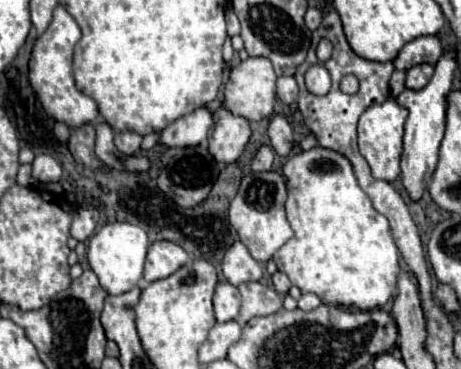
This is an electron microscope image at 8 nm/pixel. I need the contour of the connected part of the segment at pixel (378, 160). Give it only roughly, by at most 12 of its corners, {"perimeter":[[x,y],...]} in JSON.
{"perimeter":[[389,97],[359,119],[375,179],[399,177],[407,109]]}

